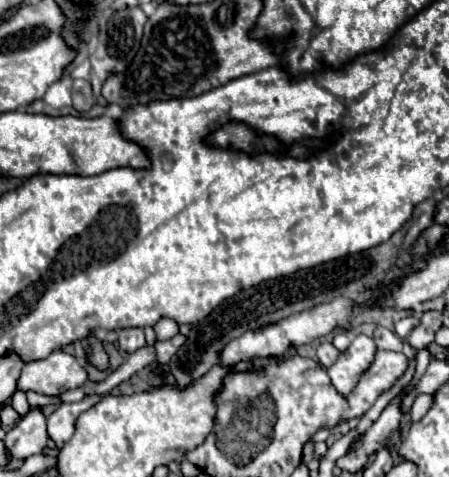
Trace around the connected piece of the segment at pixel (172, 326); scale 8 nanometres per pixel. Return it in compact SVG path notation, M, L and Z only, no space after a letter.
M164 318L164 320L156 322L154 330L156 330L156 338L158 340L170 340L172 336L178 334L178 324L172 318Z

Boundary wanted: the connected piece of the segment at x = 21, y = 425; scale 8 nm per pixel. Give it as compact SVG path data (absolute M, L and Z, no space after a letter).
M32 408L14 428L8 430L4 444L12 458L28 458L46 448L46 416L42 408Z

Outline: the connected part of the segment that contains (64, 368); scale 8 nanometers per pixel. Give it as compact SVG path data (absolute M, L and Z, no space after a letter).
M62 350L52 352L44 360L28 362L18 378L18 390L38 392L44 396L60 396L66 390L74 390L88 380L86 370L76 362L72 354Z

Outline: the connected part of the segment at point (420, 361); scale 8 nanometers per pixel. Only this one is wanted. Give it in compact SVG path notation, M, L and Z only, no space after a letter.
M428 348L421 349L417 351L416 354L416 374L414 374L414 378L410 380L410 384L408 386L414 386L420 378L422 378L422 374L426 372L428 364L430 363L430 353Z

